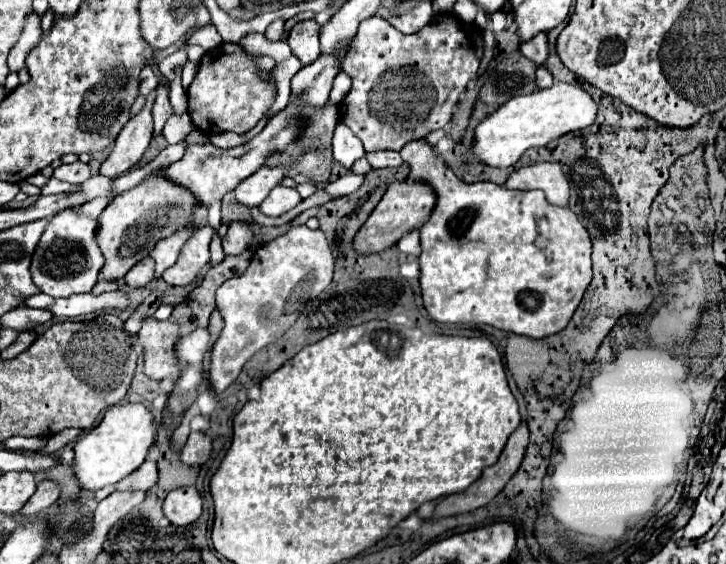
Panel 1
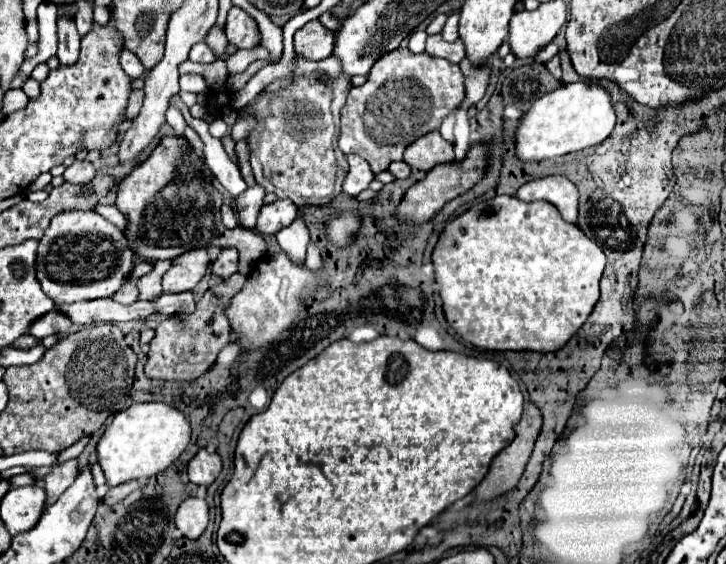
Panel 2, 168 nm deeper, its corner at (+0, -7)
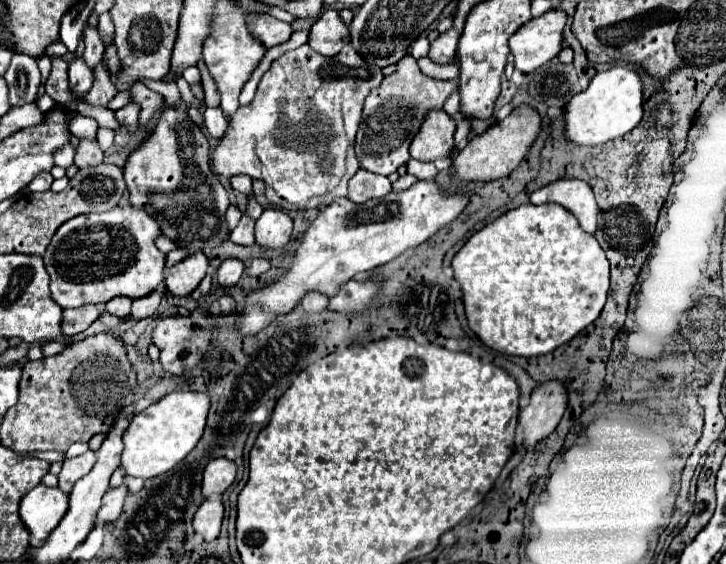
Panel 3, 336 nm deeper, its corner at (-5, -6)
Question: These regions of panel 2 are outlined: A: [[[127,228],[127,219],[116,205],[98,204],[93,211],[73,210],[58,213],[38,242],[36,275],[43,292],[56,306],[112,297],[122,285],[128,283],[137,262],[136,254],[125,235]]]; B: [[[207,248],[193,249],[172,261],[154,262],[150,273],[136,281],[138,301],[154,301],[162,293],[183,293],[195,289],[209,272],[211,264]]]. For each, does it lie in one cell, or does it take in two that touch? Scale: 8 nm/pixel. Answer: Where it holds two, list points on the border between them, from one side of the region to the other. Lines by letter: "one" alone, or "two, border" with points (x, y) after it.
A: two, border (94, 211), (103, 215), (124, 232)
B: two, border (171, 261), (162, 275), (161, 288), (163, 292)

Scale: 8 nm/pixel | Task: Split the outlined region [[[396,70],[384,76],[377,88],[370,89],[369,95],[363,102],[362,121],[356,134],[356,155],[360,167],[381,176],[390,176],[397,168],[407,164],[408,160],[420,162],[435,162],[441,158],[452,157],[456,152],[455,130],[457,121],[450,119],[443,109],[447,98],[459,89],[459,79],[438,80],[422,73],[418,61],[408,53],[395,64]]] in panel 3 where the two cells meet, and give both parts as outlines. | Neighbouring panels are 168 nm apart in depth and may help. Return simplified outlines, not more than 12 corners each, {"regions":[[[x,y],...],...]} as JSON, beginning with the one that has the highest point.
{"regions":[[[410,53],[364,99],[359,166],[386,177],[411,160],[427,113],[459,79],[423,74]],[[430,111],[410,143],[411,159],[435,162],[456,152],[457,121]]]}

